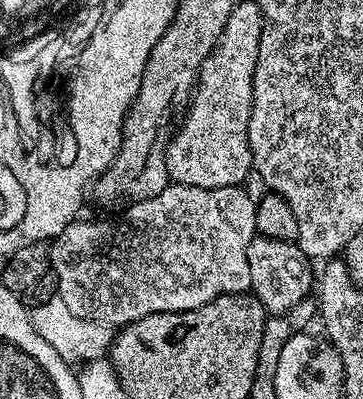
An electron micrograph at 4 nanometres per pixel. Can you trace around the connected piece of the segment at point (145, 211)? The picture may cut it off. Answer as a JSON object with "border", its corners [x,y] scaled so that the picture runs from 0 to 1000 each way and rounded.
{"border":[[[471,459],[455,474],[444,474],[444,484],[433,484],[433,494],[410,494],[386,509],[358,511],[342,526],[350,531],[331,549],[311,551],[309,559],[295,549],[237,549],[237,544],[196,559],[154,599],[138,602],[140,677],[157,684],[157,704],[163,707],[163,737],[157,747],[179,754],[179,767],[209,794],[278,805],[325,825],[347,810],[364,810],[388,794],[399,794],[410,784],[518,779],[521,774],[543,774],[554,764],[565,764],[612,739],[667,739],[689,732],[694,722],[680,634],[686,632],[689,609],[708,591],[702,574],[705,501],[700,496],[689,499],[669,476],[667,466],[554,474],[551,469],[512,469],[496,459]]]}

